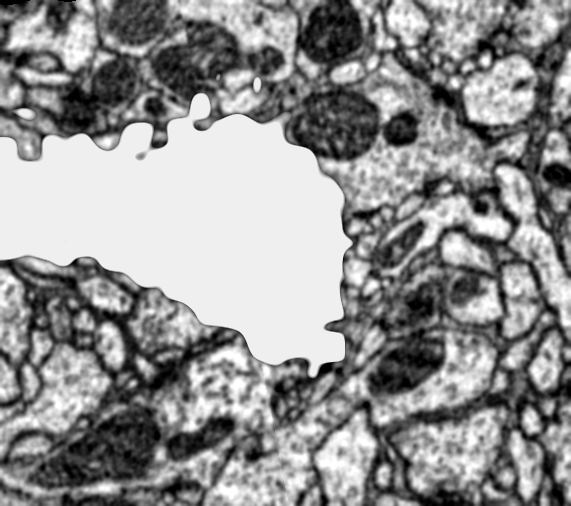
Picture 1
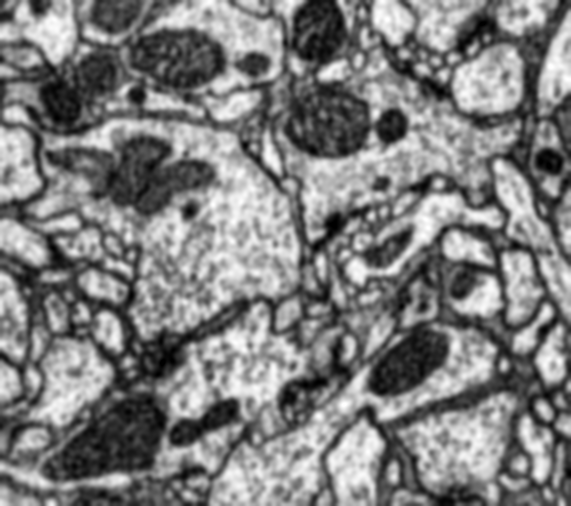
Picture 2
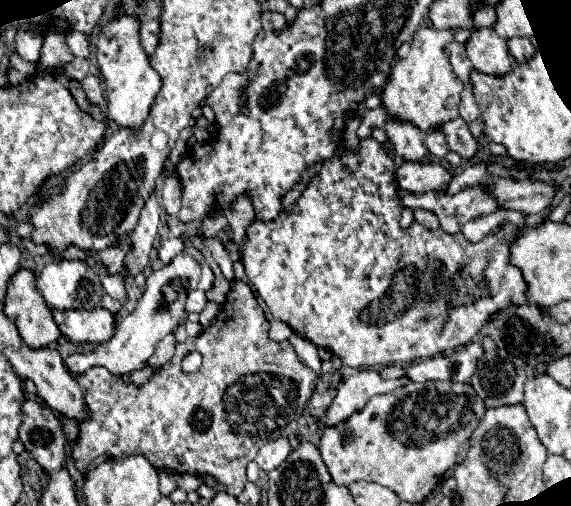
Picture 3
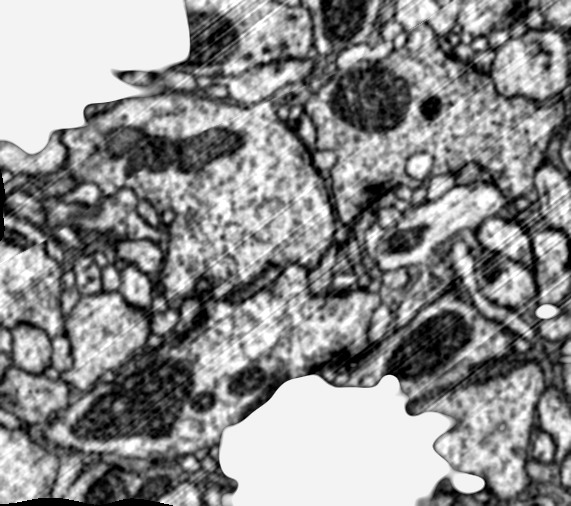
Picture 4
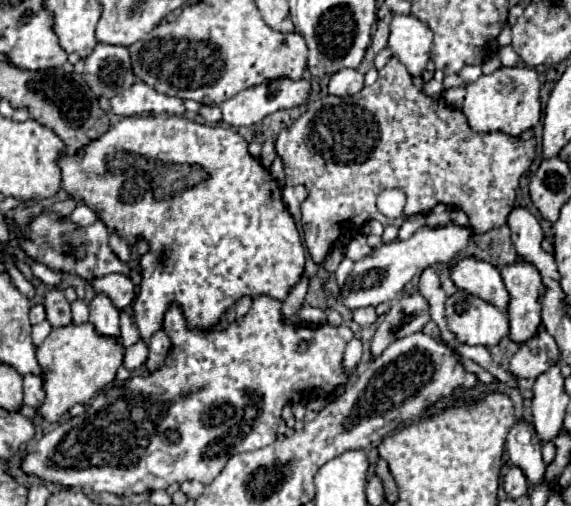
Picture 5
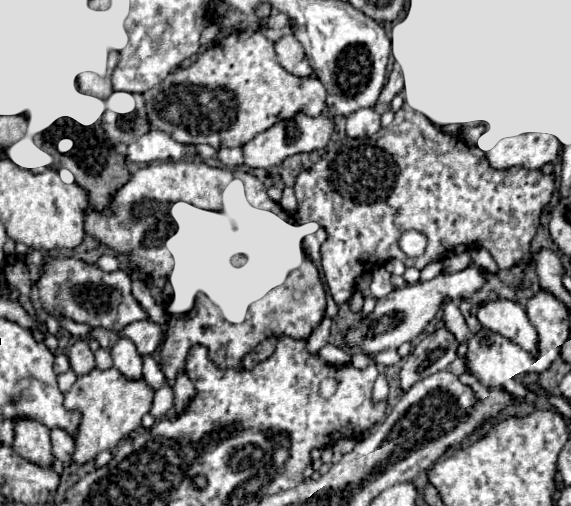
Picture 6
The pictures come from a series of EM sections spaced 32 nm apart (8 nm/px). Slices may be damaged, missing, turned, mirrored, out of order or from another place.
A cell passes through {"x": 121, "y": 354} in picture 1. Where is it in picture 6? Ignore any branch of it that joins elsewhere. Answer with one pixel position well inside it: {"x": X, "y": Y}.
{"x": 127, "y": 360}

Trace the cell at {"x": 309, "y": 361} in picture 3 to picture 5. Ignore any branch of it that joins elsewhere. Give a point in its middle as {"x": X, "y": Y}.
{"x": 277, "y": 169}

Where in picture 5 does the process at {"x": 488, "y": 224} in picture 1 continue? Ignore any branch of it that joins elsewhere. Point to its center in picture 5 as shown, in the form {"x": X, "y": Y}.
{"x": 377, "y": 279}

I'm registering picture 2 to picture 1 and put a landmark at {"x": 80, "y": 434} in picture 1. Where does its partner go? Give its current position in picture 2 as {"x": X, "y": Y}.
{"x": 84, "y": 427}

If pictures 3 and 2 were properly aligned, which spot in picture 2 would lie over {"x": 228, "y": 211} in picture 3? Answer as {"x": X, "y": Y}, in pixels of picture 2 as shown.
{"x": 300, "y": 316}

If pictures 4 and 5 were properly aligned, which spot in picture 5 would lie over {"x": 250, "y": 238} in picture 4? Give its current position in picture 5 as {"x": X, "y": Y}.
{"x": 221, "y": 272}

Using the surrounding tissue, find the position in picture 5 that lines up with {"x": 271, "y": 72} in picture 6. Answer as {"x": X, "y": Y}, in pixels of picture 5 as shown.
{"x": 254, "y": 29}

